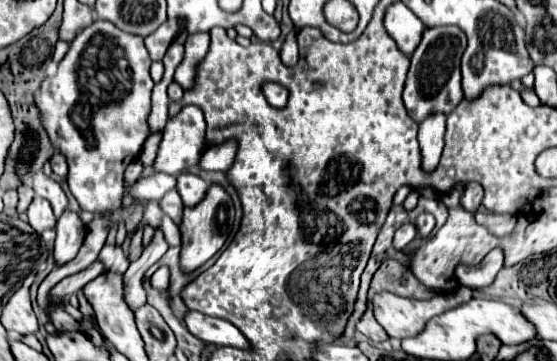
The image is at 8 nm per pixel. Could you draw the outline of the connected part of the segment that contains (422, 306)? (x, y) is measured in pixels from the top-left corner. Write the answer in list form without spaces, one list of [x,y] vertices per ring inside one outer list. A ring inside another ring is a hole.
[[[458,287],[458,289],[452,291],[452,293],[436,295],[436,297],[428,299],[428,301],[406,299],[406,297],[394,295],[394,293],[390,293],[390,291],[380,291],[380,293],[374,295],[374,301],[372,301],[372,303],[374,303],[376,321],[386,329],[386,333],[388,333],[390,337],[404,339],[404,337],[414,337],[414,335],[418,335],[418,333],[426,327],[426,323],[428,323],[432,317],[436,317],[436,315],[440,315],[440,313],[452,309],[452,307],[458,307],[458,305],[466,303],[468,299],[472,299],[472,291],[470,291],[468,287]]]

